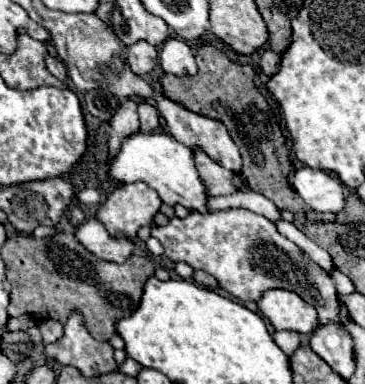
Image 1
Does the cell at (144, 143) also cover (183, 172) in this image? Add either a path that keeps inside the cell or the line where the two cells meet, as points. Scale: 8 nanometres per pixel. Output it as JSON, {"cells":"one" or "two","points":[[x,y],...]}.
{"cells":"one","points":[[165,161]]}

